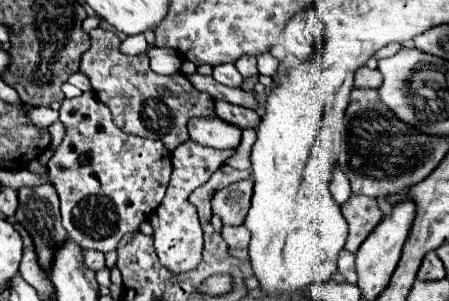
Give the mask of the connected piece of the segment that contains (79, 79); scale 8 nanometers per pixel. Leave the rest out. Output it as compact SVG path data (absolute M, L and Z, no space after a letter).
M81 71L73 73L73 75L69 77L69 83L71 83L71 85L75 85L75 87L79 87L81 91L91 91L91 83L89 83L89 77L87 77L85 73L81 73Z

